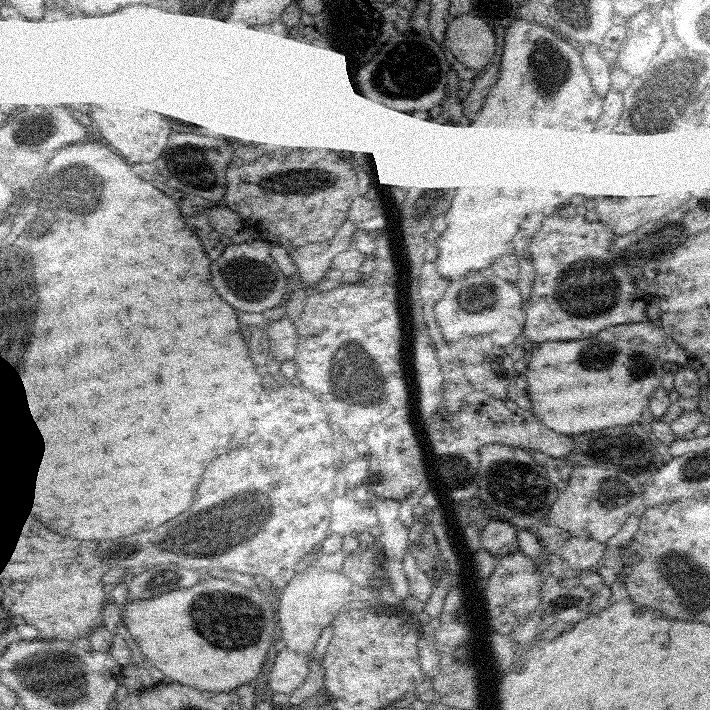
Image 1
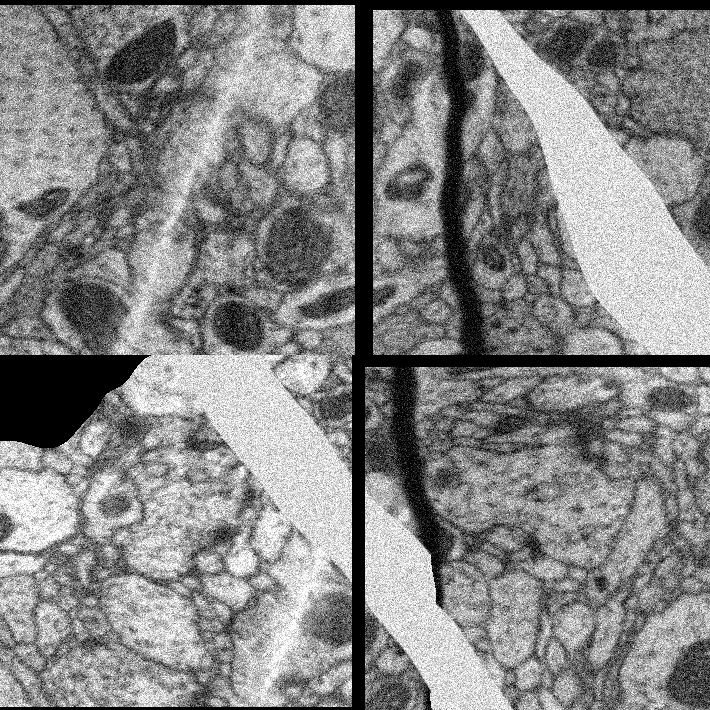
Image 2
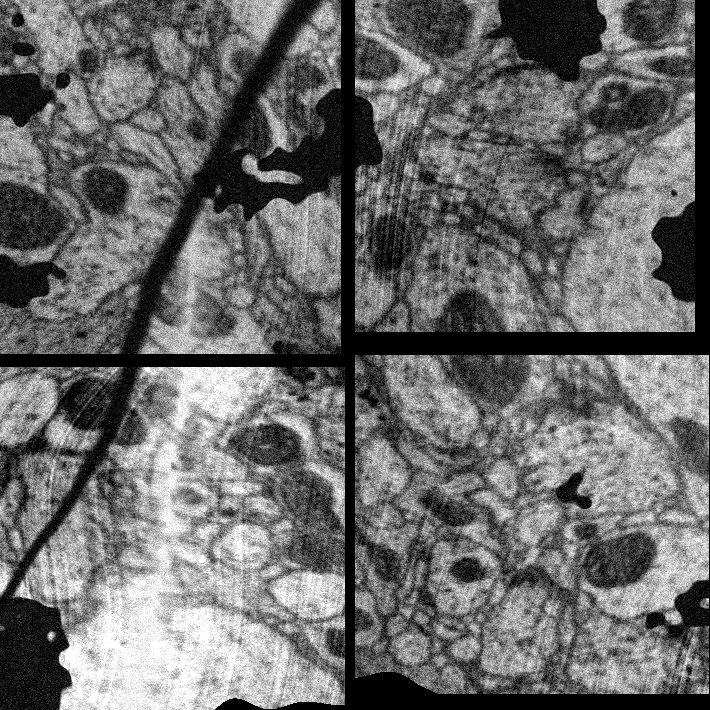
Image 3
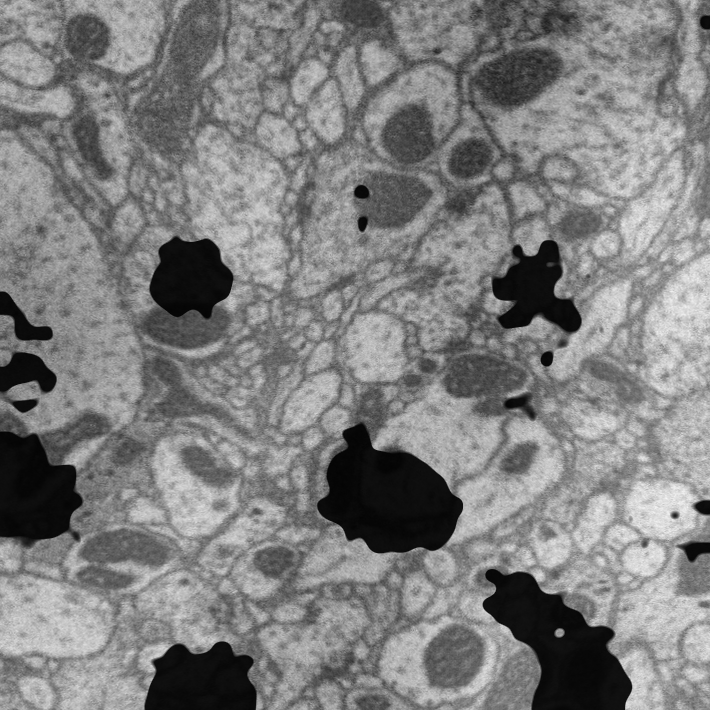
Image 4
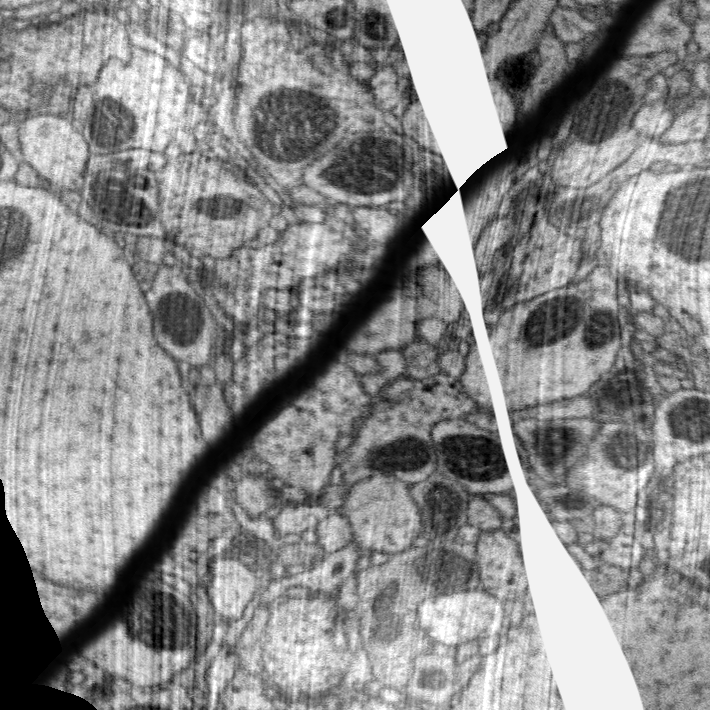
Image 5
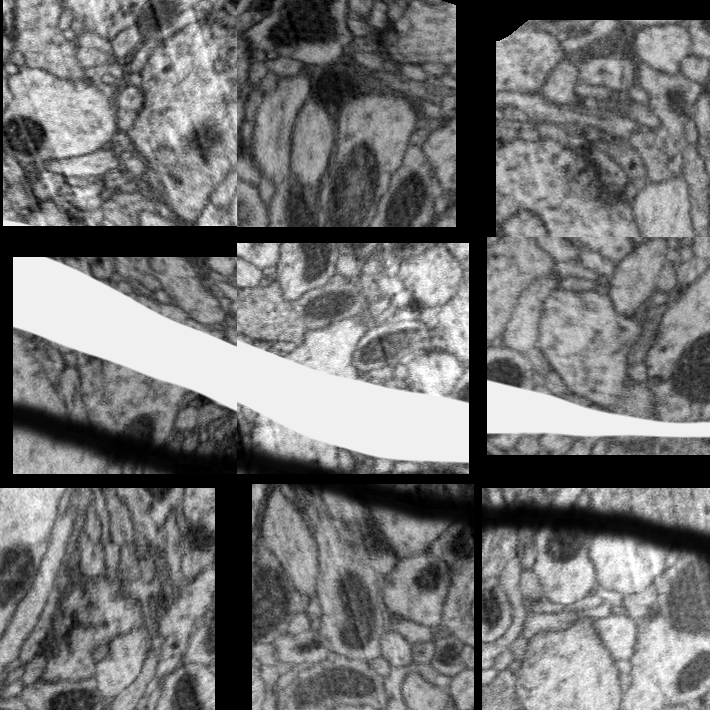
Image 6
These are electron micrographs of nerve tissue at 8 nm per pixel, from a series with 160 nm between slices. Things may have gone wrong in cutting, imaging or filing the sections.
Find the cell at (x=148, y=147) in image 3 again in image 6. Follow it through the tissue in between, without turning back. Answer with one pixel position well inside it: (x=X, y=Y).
(x=520, y=336)

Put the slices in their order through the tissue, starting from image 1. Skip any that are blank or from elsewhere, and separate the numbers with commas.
1, 5, 3, 6, 2, 4

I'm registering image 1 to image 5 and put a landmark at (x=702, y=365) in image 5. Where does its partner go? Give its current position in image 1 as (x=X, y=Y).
(x=708, y=419)

